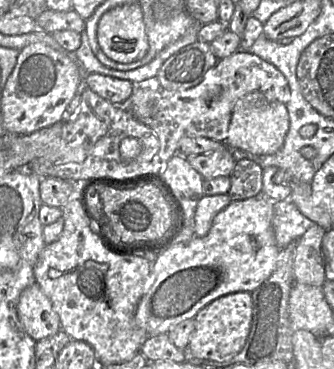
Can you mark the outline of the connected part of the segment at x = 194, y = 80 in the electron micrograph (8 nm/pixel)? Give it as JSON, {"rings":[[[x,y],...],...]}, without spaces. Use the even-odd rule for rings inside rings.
{"rings":[[[197,40],[171,55],[160,67],[156,78],[163,89],[191,88],[198,85],[217,62],[210,43]]]}

